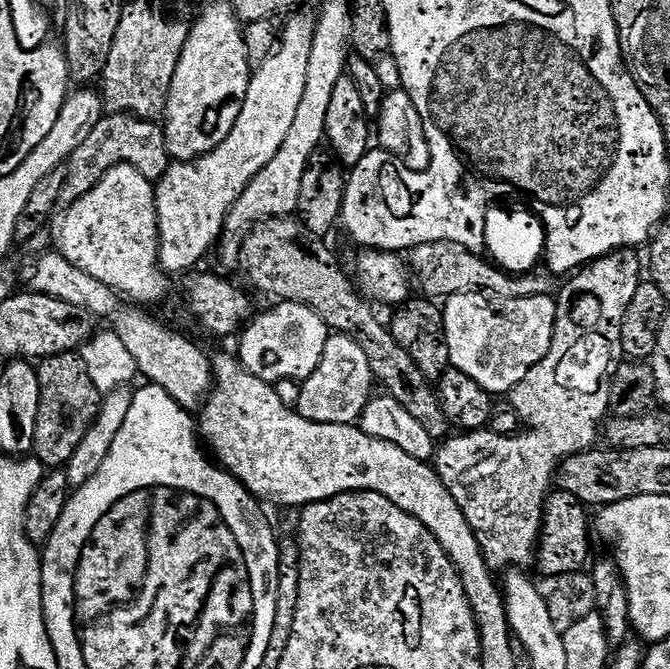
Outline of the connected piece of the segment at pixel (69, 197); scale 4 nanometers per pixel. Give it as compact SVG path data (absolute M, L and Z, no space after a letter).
M108 114L96 123L94 130L90 130L90 138L86 138L86 142L82 142L82 146L78 146L68 160L66 182L60 199L71 202L82 198L82 194L94 190L101 178L119 164L134 166L134 170L141 172L147 180L155 182L166 174L169 163L164 129L159 123L127 114Z

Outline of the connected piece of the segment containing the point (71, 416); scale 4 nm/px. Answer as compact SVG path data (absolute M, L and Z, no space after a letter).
M79 351L63 352L39 361L40 401L38 402L38 426L34 426L32 452L48 470L63 469L70 462L74 450L82 446L82 438L94 426L100 413L102 394L86 370L86 362Z

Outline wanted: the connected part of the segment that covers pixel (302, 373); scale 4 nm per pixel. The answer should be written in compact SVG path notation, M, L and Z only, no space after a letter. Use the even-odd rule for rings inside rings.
M286 300L273 305L273 308L266 309L261 316L259 313L239 333L240 364L254 378L260 378L270 385L275 385L280 380L308 380L310 374L318 370L318 362L322 362L322 350L326 350L330 335L328 324L322 322L319 313L305 304Z

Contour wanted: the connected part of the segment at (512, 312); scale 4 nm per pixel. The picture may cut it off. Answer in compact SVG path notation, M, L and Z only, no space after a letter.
M463 292L443 301L444 341L451 367L474 378L482 390L511 393L512 388L550 350L556 325L556 302L550 295L502 298L486 292Z

